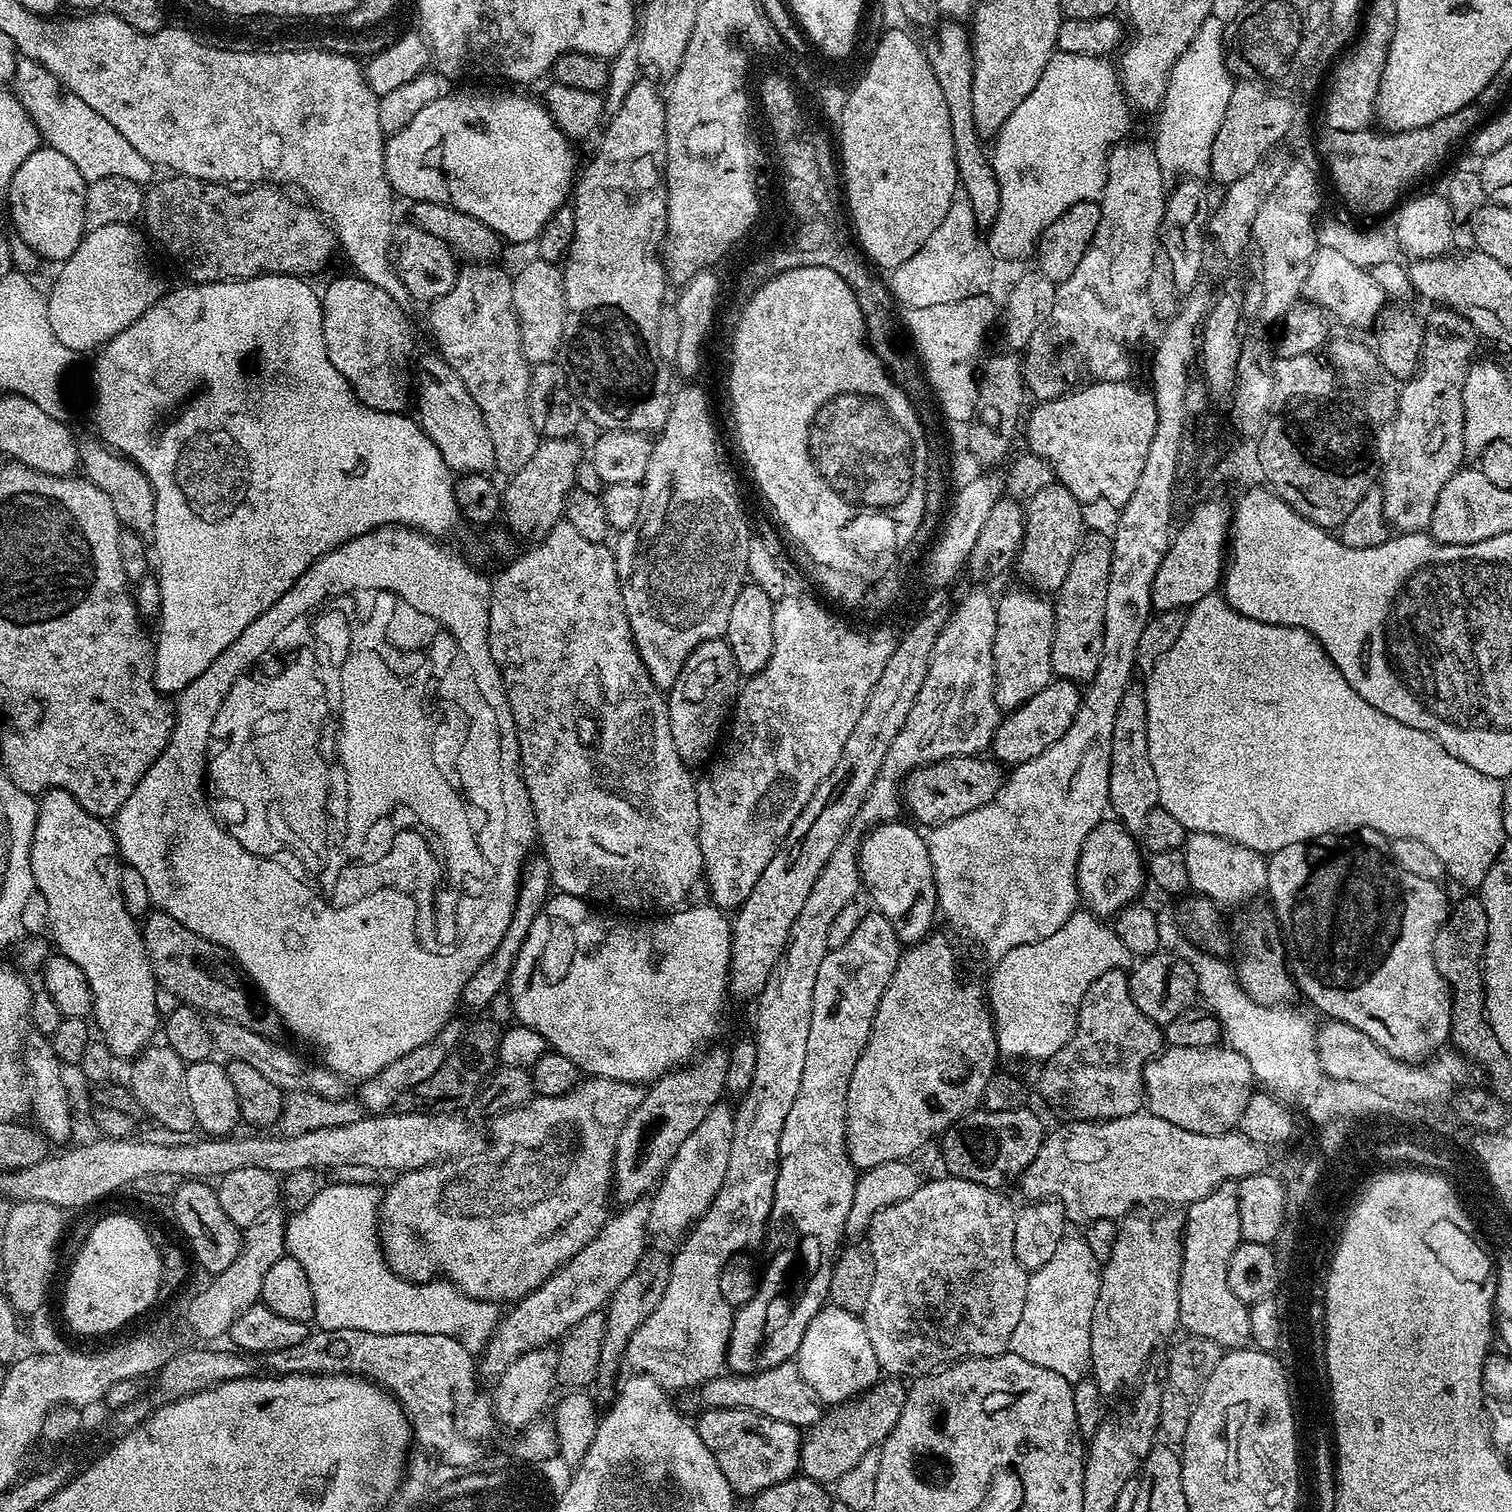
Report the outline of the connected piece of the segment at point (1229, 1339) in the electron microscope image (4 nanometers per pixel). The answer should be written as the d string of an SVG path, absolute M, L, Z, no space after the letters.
M1237 1181L1222 1182L1210 1194L1206 1194L1206 1198L1187 1205L1184 1216L1184 1253L1182 1254L1180 1293L1178 1294L1179 1327L1185 1328L1185 1333L1210 1338L1210 1342L1218 1342L1218 1346L1225 1350L1245 1347L1252 1338L1248 1317L1249 1305L1243 1304L1226 1282L1230 1254L1234 1254L1234 1250L1242 1243L1239 1228L1239 1192Z

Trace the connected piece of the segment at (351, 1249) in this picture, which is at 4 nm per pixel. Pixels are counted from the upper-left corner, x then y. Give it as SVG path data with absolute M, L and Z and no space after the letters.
M329 1183L306 1206L306 1210L295 1213L286 1224L286 1242L284 1243L287 1255L293 1256L298 1262L302 1262L302 1270L306 1270L306 1278L310 1278L310 1290L314 1290L314 1321L317 1329L332 1330L366 1330L373 1334L444 1334L449 1338L457 1339L469 1352L473 1354L483 1353L484 1347L490 1342L490 1338L496 1333L496 1327L502 1319L502 1308L499 1304L492 1304L489 1300L471 1300L468 1295L461 1292L451 1280L447 1278L433 1278L423 1282L404 1280L396 1275L388 1266L384 1258L384 1249L378 1235L378 1205L382 1199L381 1189L372 1184L332 1184Z

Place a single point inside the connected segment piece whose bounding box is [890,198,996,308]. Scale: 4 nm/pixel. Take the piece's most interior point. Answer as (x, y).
(955, 262)

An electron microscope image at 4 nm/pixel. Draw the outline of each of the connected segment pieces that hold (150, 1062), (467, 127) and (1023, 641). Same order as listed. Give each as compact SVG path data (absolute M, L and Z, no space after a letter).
M163 1042L153 1043L131 1061L132 1073L126 1083L136 1099L137 1109L145 1112L152 1120L157 1120L168 1132L188 1132L196 1128L194 1109L186 1095L186 1065L174 1050Z
M456 92L453 96L442 94L430 106L425 106L414 114L414 118L405 128L391 133L387 137L384 145L384 169L386 178L390 182L393 193L397 197L405 196L408 202L434 202L435 204L445 204L454 210L462 210L462 214L470 214L470 218L478 218L490 230L494 230L500 236L501 241L512 244L531 245L540 237L540 231L546 226L546 222L559 210L565 207L570 193L574 188L574 173L576 168L576 156L572 153L573 145L570 143L564 131L561 130L555 120L552 119L551 112L544 107L539 99L532 96L523 96L520 92L476 92L471 96L468 92Z
M1024 590L1028 592L1008 592L999 597L996 605L996 629L994 630L994 650L992 661L996 671L996 704L1002 710L1011 710L1022 706L1038 690L1042 690L1054 679L1050 650L1054 642L1054 622L1056 610L1051 599L1045 598L1039 591Z

